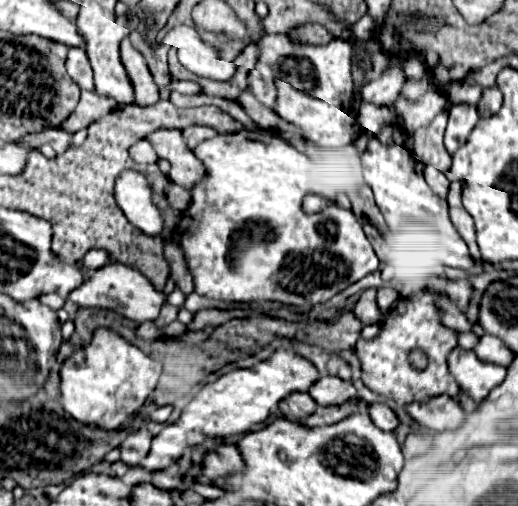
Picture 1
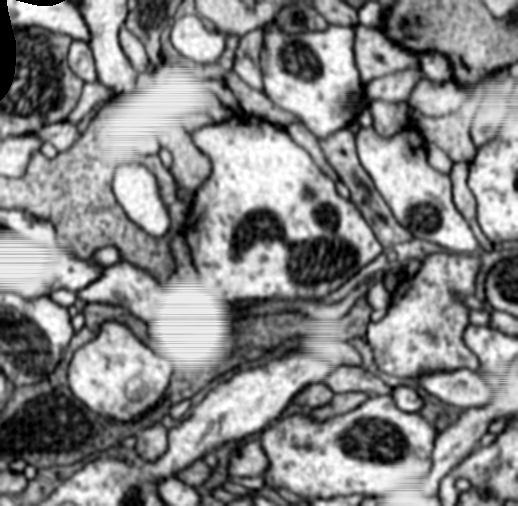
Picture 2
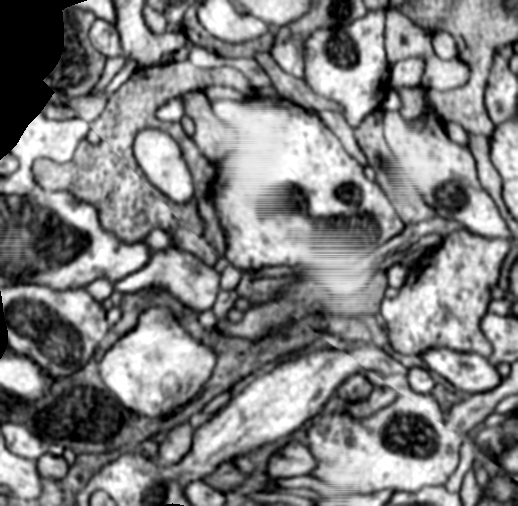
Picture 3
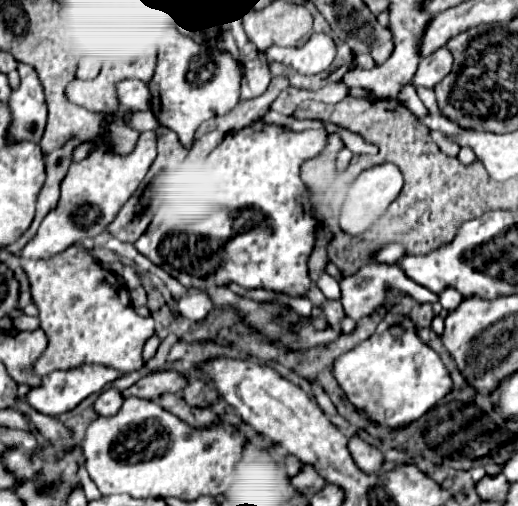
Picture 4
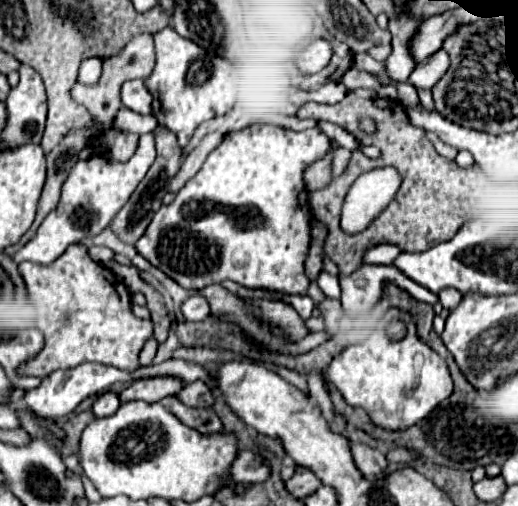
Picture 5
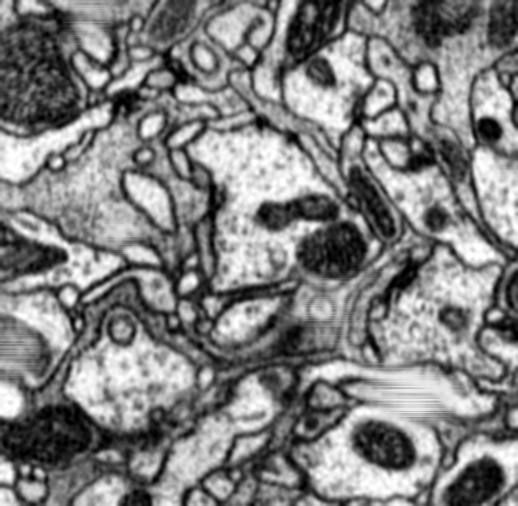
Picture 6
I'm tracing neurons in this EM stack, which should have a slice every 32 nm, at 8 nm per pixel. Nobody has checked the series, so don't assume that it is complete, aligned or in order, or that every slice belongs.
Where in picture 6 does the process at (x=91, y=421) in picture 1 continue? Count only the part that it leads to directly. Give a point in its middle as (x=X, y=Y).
(x=117, y=386)

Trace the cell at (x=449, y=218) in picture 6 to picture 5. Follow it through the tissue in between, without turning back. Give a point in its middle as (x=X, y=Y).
(x=97, y=187)

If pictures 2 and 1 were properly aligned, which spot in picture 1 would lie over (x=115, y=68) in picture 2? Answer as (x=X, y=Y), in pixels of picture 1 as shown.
(x=117, y=80)

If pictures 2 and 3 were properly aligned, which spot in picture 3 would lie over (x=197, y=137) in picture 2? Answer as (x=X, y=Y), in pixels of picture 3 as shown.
(x=221, y=110)

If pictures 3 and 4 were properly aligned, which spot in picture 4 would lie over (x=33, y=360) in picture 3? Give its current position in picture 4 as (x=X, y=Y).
(x=511, y=373)

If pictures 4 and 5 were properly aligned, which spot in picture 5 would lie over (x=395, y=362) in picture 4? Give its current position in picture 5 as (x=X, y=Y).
(x=395, y=362)

